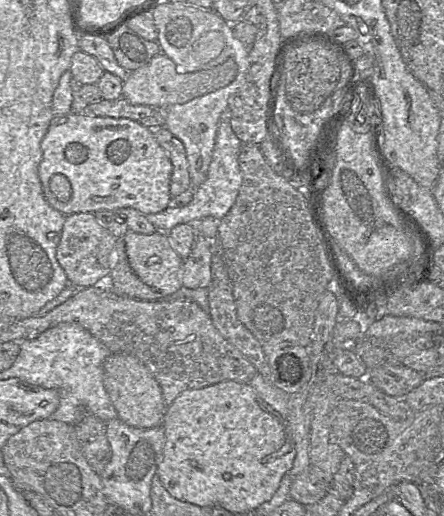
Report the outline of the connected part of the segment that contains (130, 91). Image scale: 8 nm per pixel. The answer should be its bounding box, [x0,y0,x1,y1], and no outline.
[123,38,249,109]

